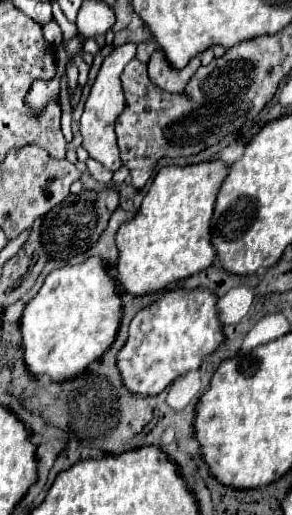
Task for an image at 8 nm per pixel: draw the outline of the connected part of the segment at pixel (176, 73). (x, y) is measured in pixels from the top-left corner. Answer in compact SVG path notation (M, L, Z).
M158 48L154 54L152 54L152 58L150 58L150 62L148 62L148 74L150 74L150 80L158 86L158 88L162 88L162 90L166 90L166 92L182 92L184 90L184 86L188 84L188 80L194 76L194 72L200 68L200 56L196 56L196 58L192 58L184 68L174 68L168 60L166 60L166 56L164 56L164 52Z

